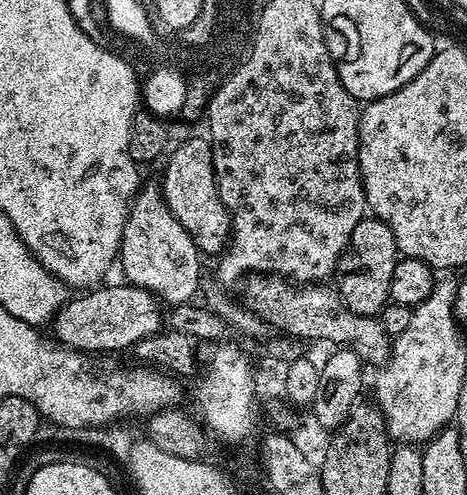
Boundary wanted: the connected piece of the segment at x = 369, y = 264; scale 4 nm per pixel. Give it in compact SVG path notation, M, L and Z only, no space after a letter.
M365 215L349 239L347 249L339 260L337 288L341 299L357 315L378 317L381 310L391 301L389 283L393 283L393 267L400 259L399 248L393 239L393 231L374 215Z

